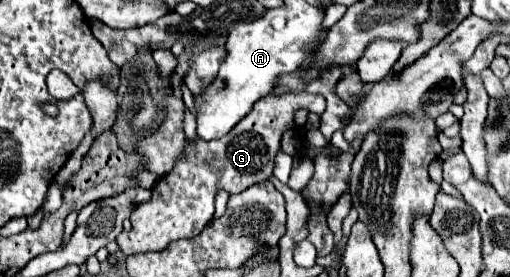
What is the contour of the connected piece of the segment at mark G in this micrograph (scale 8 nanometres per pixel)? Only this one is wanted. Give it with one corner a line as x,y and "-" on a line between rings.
287,93
287,95
269,95
265,101
259,101
253,107
249,117
243,117
233,131
221,139
203,141
193,139
185,141
185,151
175,161
173,169
163,175
151,189
151,199
135,205
131,211
131,231
121,231
117,243
125,255
161,251
171,241
193,239
205,229
215,213
215,195
219,189
229,195
241,193
247,187
267,181
273,169
273,159
281,143
285,129
295,127
293,113
299,107
307,107
311,113
321,115
325,111
325,97
307,95
307,93

